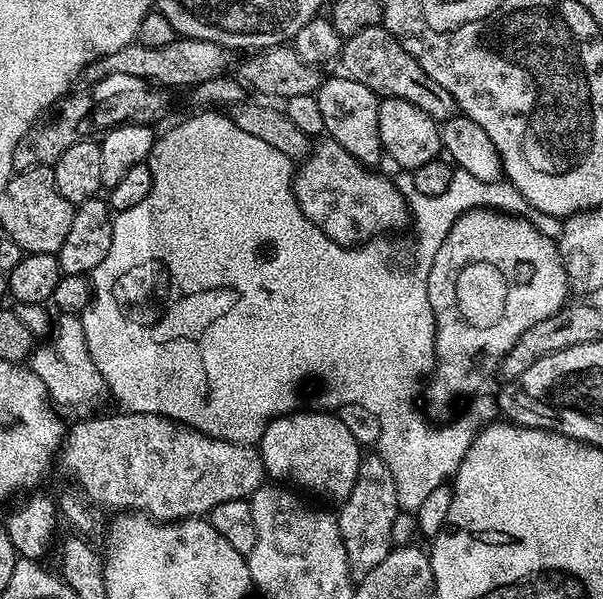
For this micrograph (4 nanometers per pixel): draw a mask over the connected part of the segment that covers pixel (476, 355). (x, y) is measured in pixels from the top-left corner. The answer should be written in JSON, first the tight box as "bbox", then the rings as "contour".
{"bbox":[427,209,571,411],"contour":[[[489,209],[470,211],[469,214],[457,219],[451,233],[447,233],[443,245],[439,245],[439,253],[435,253],[435,261],[431,261],[431,273],[427,277],[427,297],[431,301],[431,309],[435,313],[435,325],[437,326],[437,367],[428,380],[427,395],[429,391],[429,403],[437,411],[451,406],[456,399],[461,399],[464,395],[475,394],[493,374],[496,376],[501,362],[505,359],[505,354],[513,348],[515,341],[519,341],[519,337],[523,337],[523,333],[527,333],[531,325],[539,325],[539,321],[547,321],[549,317],[560,311],[566,306],[568,299],[565,298],[571,295],[569,278],[561,260],[558,244],[550,236],[537,230],[532,222],[523,223],[517,218],[519,217],[506,217],[504,214],[494,213]]]}

